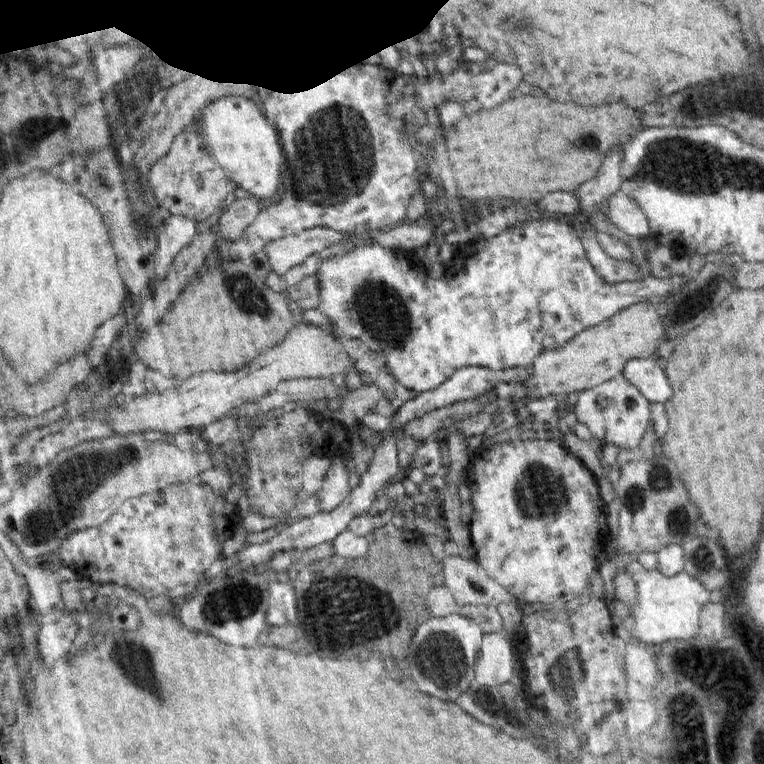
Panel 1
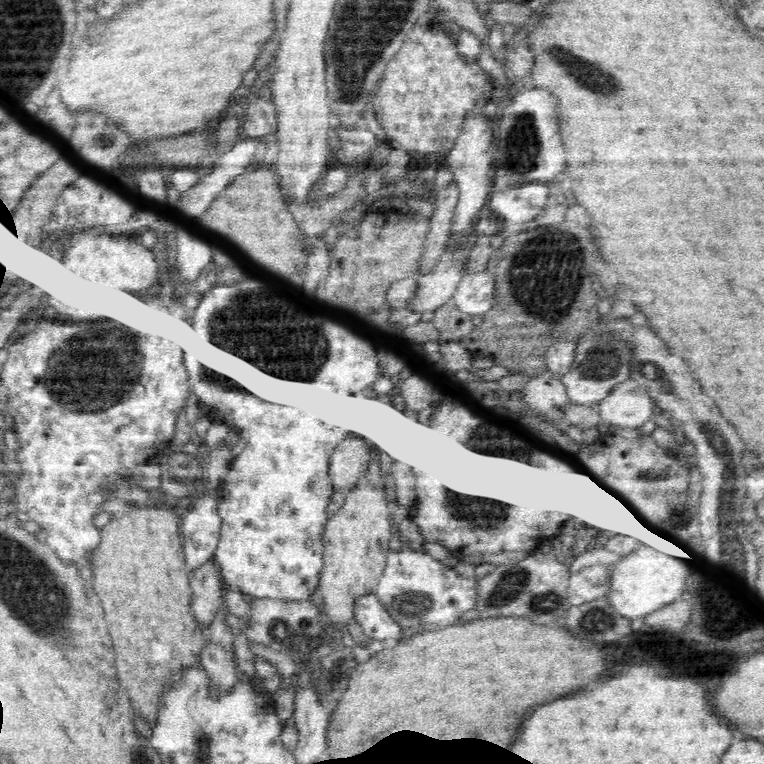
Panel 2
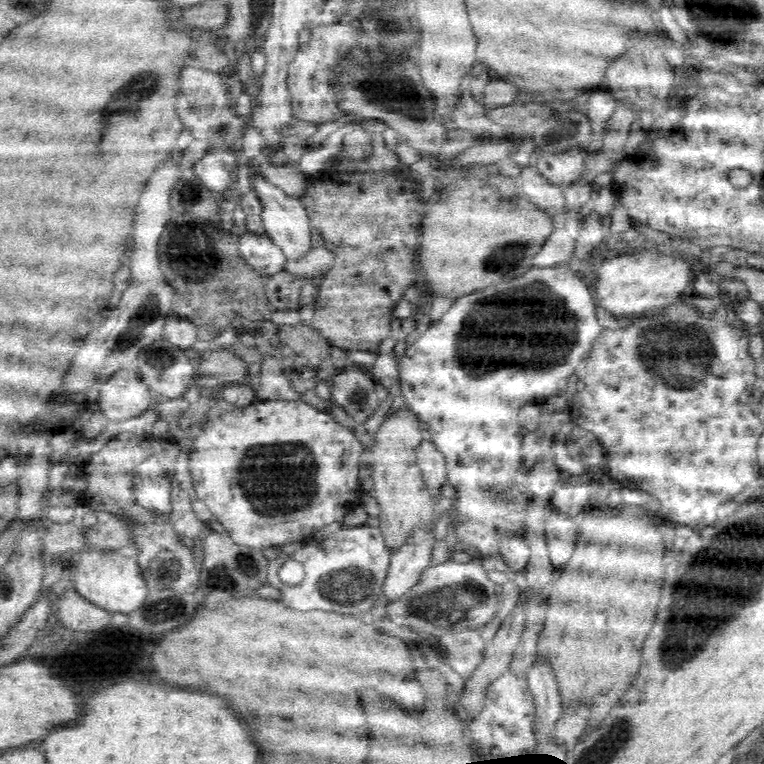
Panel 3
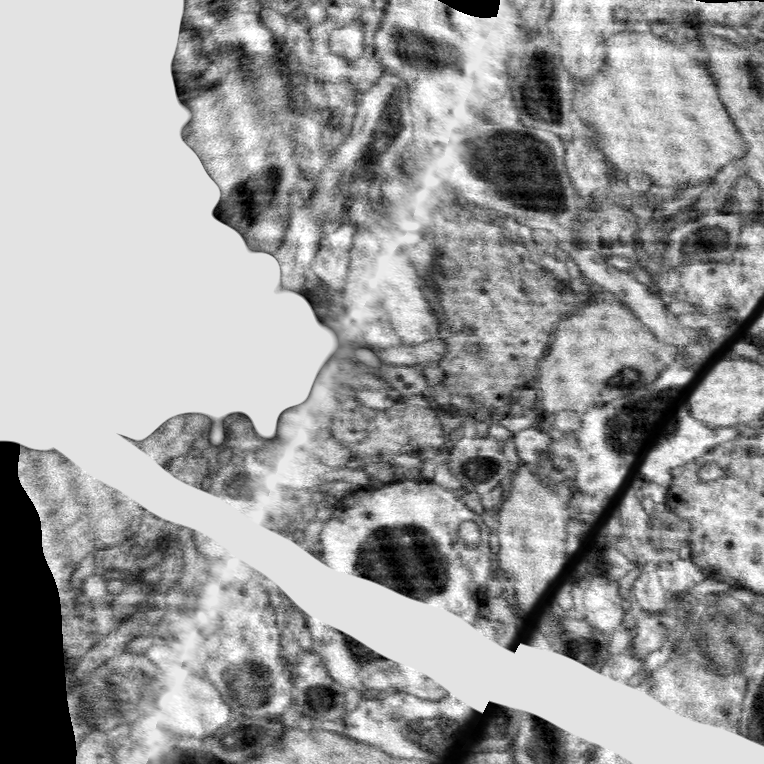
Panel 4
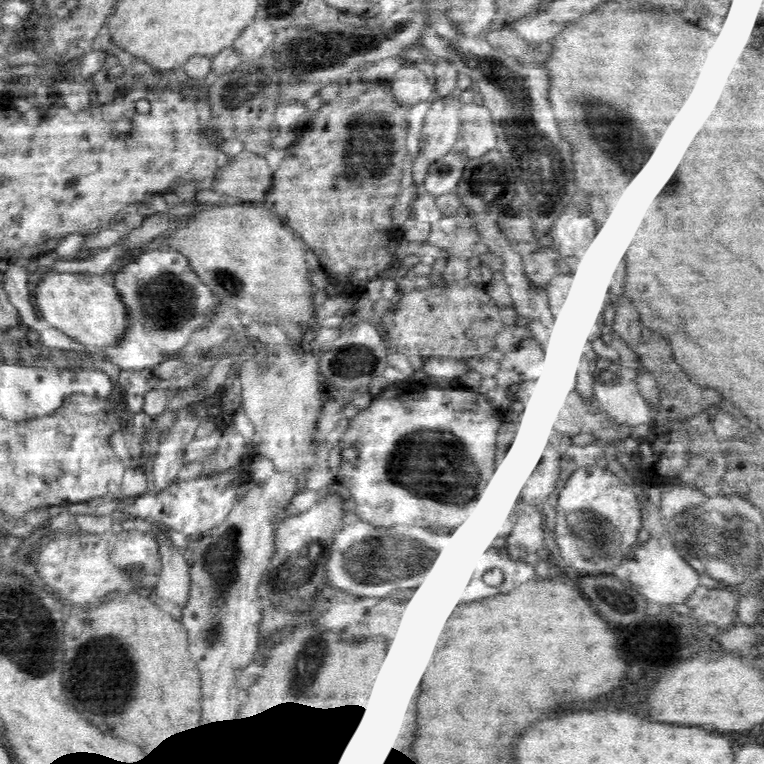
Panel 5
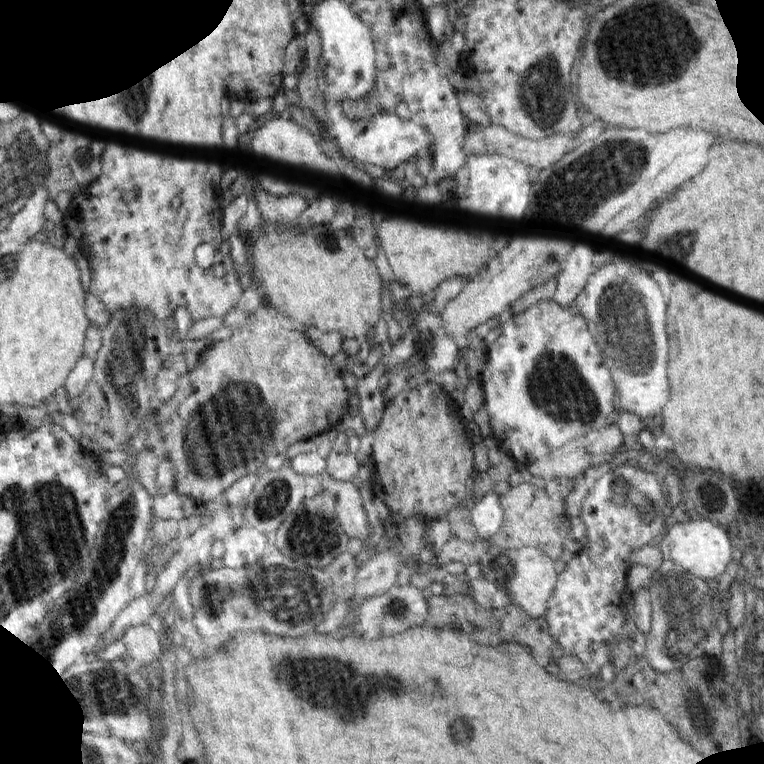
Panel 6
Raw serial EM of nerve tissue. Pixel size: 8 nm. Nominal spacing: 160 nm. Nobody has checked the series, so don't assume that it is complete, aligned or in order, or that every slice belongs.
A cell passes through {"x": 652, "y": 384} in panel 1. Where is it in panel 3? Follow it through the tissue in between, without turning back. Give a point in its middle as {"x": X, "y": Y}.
{"x": 407, "y": 566}

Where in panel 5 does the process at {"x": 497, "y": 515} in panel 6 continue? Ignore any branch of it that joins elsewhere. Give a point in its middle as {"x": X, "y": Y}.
{"x": 526, "y": 362}

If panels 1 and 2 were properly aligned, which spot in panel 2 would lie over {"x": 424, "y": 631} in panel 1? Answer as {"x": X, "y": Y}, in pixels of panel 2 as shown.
{"x": 576, "y": 343}

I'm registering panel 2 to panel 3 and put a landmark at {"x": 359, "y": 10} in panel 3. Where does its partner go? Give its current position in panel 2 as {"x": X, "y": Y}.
{"x": 394, "y": 22}

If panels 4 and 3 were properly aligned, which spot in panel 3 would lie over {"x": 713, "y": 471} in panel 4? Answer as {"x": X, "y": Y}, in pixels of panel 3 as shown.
{"x": 612, "y": 382}

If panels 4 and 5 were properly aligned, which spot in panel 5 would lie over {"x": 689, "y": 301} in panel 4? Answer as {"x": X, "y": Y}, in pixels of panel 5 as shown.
{"x": 138, "y": 184}

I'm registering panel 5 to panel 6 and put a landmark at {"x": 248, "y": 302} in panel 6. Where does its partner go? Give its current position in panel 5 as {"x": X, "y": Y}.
{"x": 266, "y": 209}

